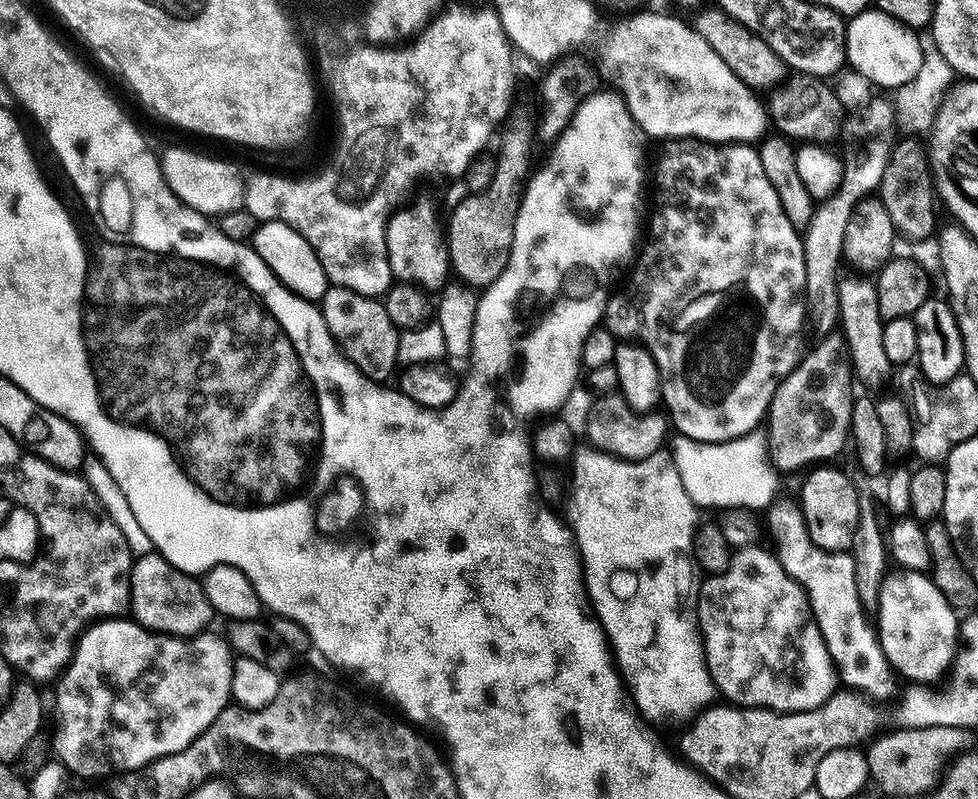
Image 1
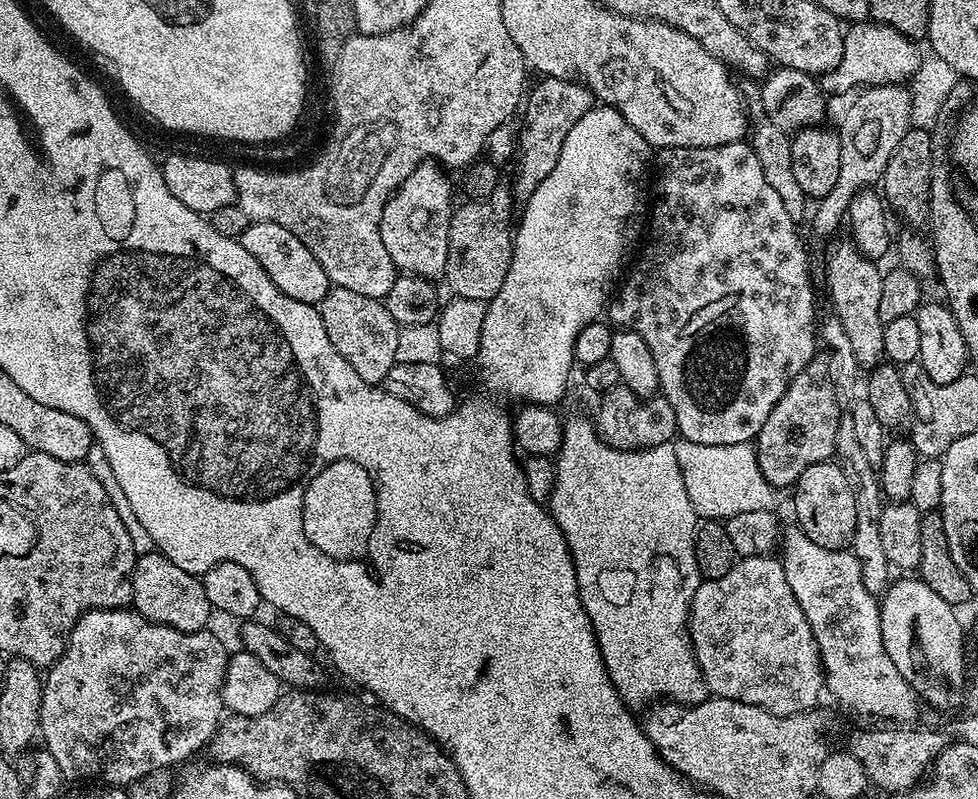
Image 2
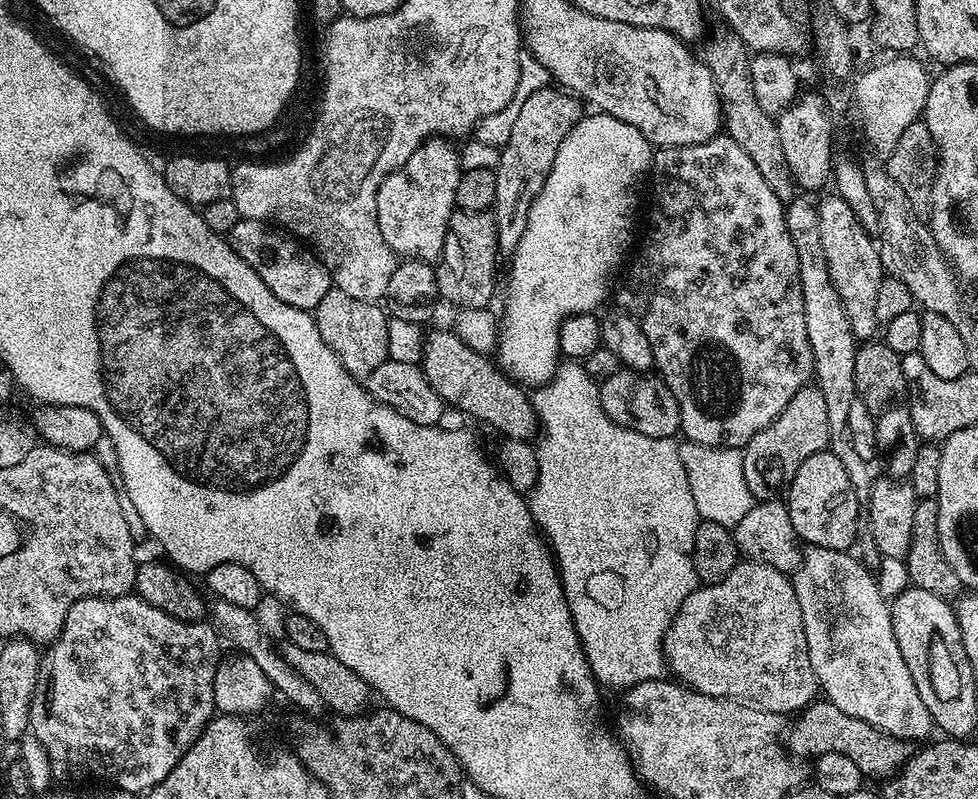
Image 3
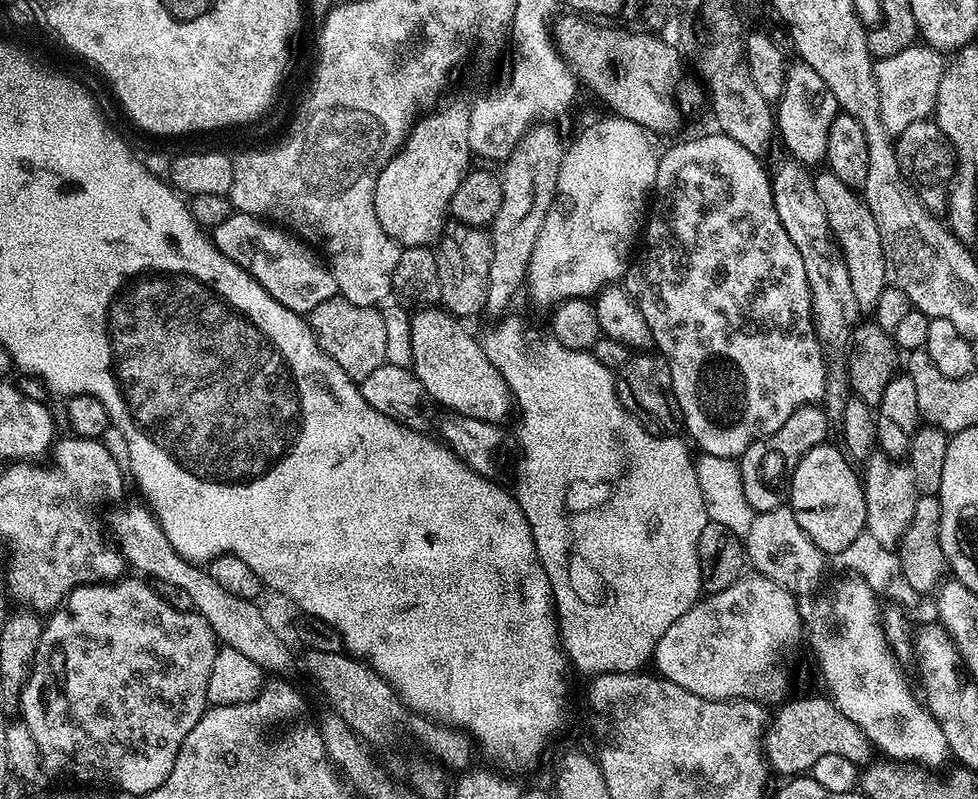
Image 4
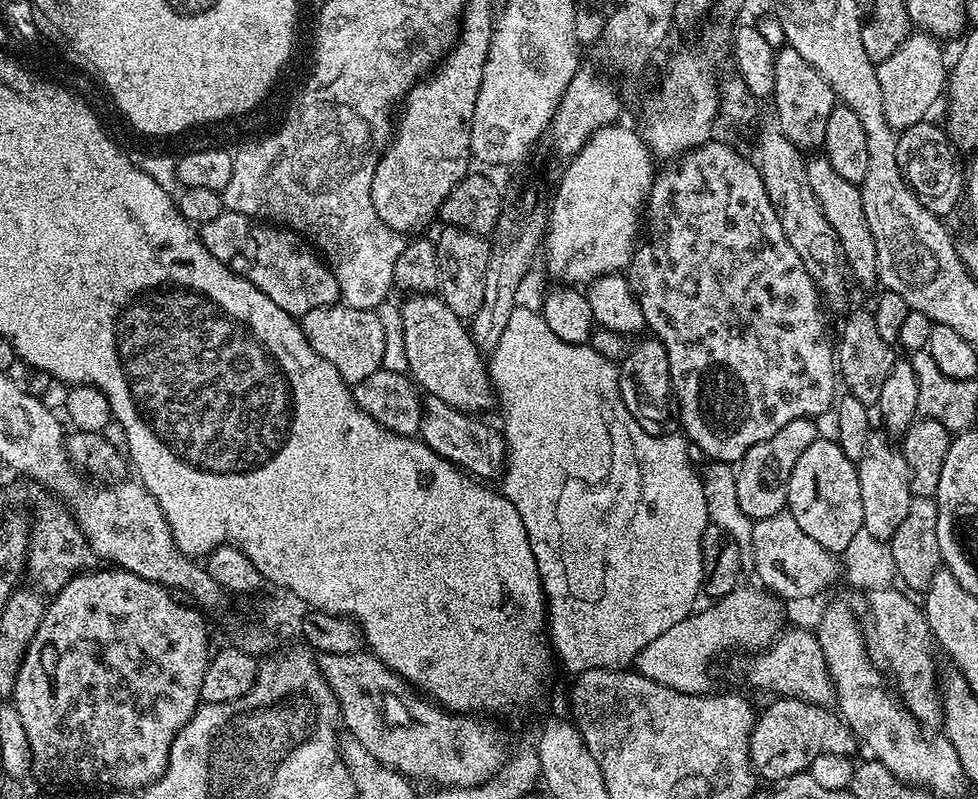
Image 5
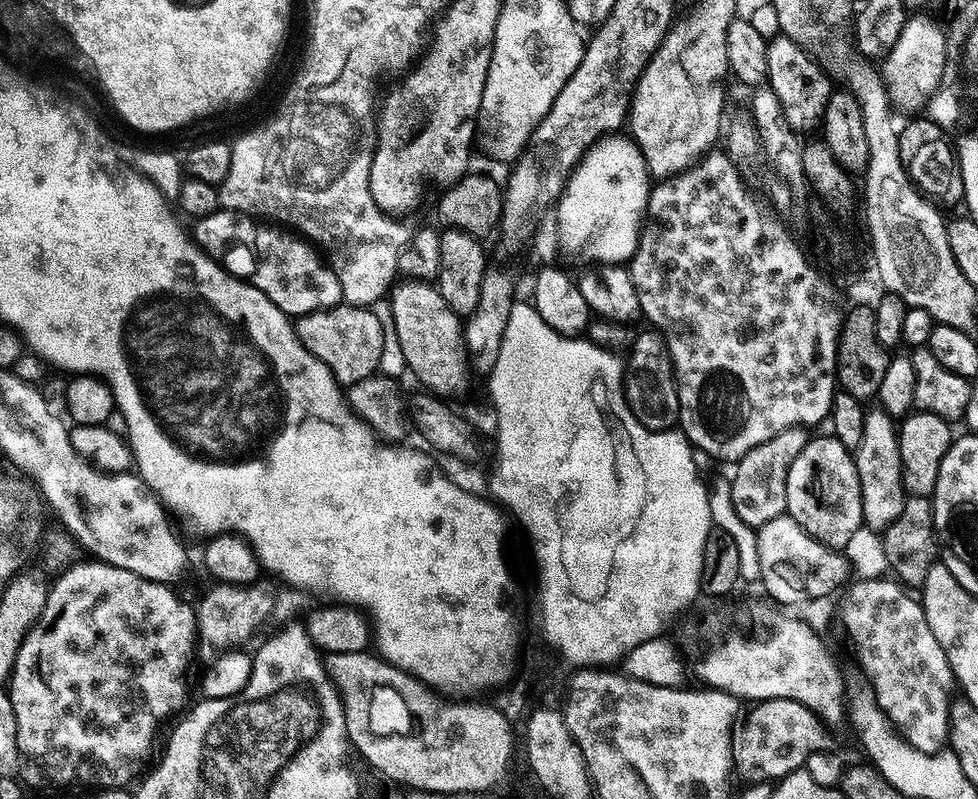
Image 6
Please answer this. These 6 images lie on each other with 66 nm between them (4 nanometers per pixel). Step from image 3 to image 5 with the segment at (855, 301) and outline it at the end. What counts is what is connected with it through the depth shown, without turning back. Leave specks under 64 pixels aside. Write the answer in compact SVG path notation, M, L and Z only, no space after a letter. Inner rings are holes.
M812 154L807 157L806 179L810 182L810 190L814 190L818 198L818 206L822 206L822 214L826 214L826 222L830 222L834 230L836 242L840 246L851 279L853 276L860 284L873 283L875 285L878 280L876 247L874 246L874 234L866 222L866 210L862 206L860 185L842 178L842 174L834 170L834 166L823 154Z

